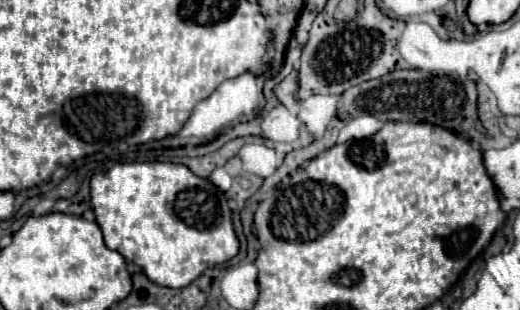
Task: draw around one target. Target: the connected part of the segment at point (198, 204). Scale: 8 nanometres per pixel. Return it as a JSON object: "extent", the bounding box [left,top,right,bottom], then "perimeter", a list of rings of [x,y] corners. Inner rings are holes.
{"extent":[90,162,240,288],"perimeter":[[[132,162],[114,164],[102,174],[90,178],[90,200],[96,222],[104,234],[104,244],[120,252],[128,262],[144,270],[148,280],[168,288],[184,288],[194,282],[206,268],[234,258],[240,250],[232,226],[232,212],[226,196],[206,178],[196,176],[184,164],[172,162]]]}

